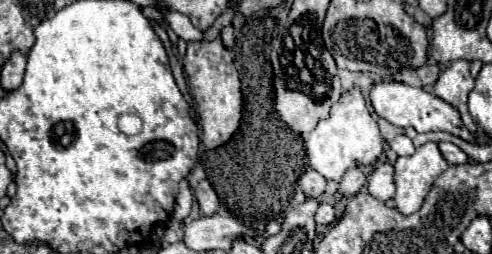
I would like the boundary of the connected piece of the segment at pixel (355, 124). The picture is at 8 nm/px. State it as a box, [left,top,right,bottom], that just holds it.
[304,87,384,181]

